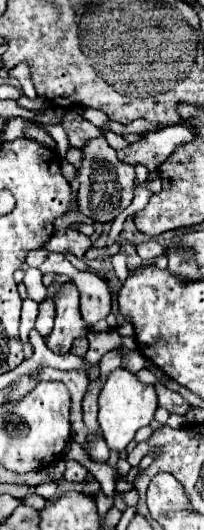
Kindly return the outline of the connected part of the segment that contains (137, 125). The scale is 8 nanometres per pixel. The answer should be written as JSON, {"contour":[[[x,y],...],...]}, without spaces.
{"contour":[[[136,119],[136,121],[132,121],[132,125],[130,127],[124,127],[122,125],[122,133],[146,133],[146,131],[152,131],[152,129],[156,129],[156,125],[152,125],[152,123],[148,123],[148,121],[144,121],[144,119]]]}

